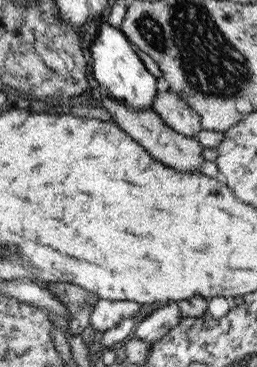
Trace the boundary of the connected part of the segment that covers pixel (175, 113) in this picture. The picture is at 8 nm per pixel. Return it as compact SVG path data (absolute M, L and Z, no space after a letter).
M170 91L157 92L151 110L171 130L181 136L194 138L201 131L198 115L178 96Z

